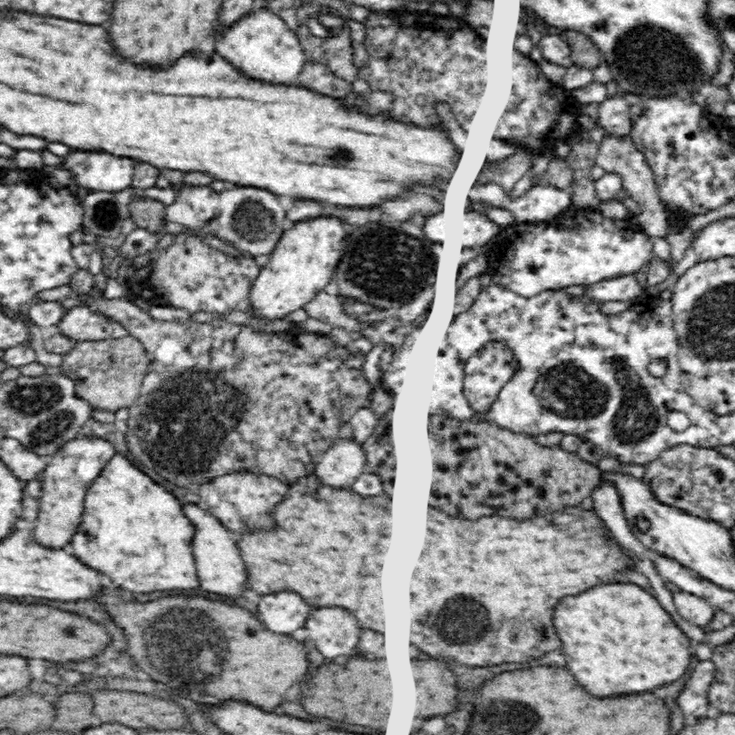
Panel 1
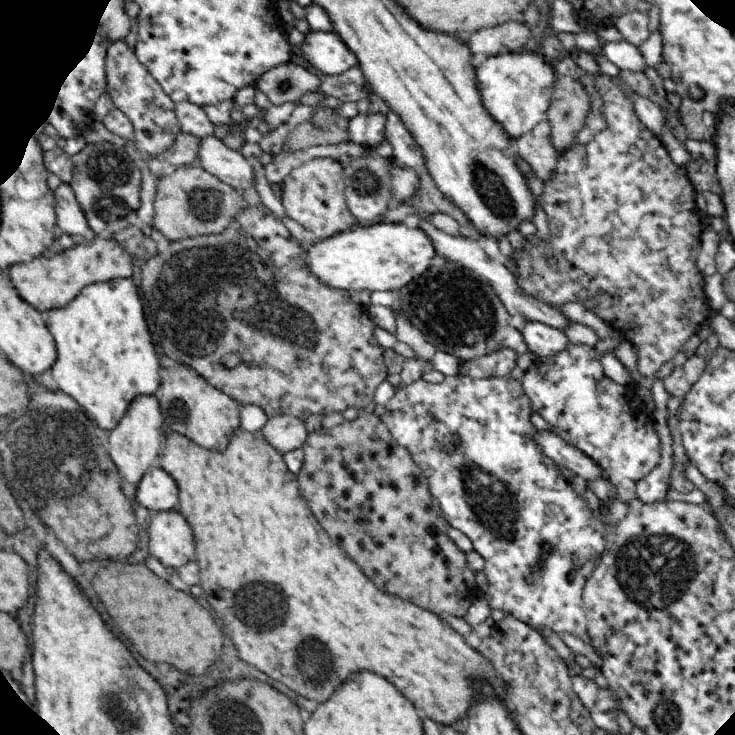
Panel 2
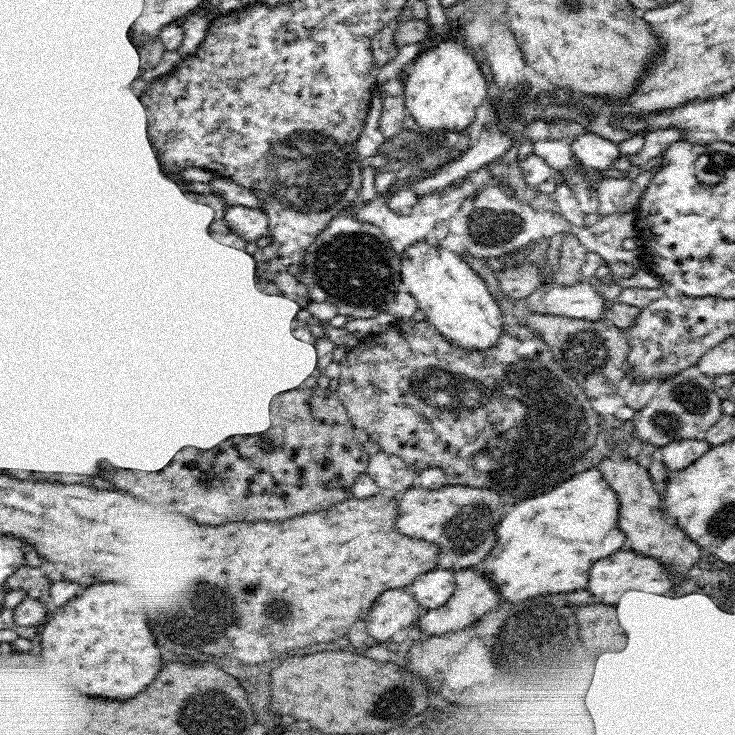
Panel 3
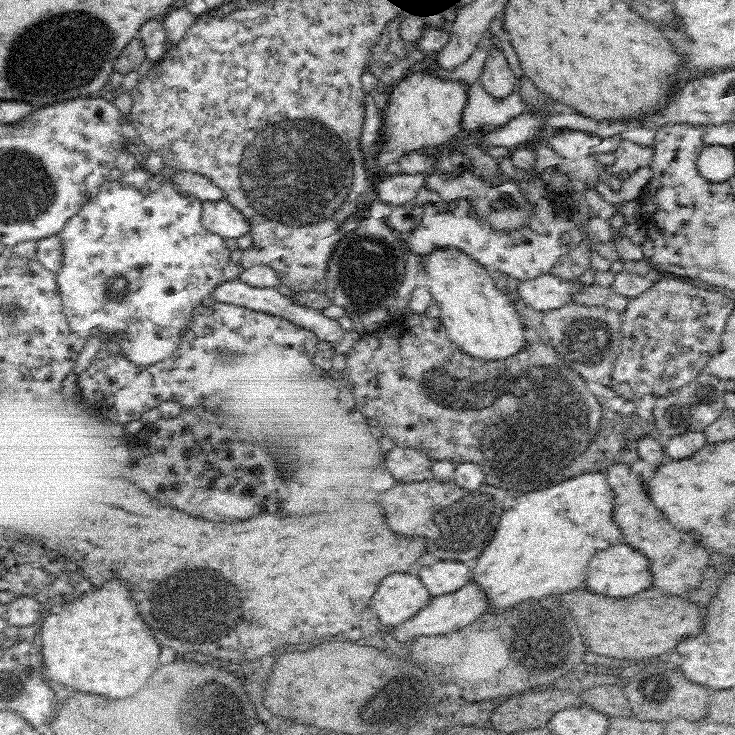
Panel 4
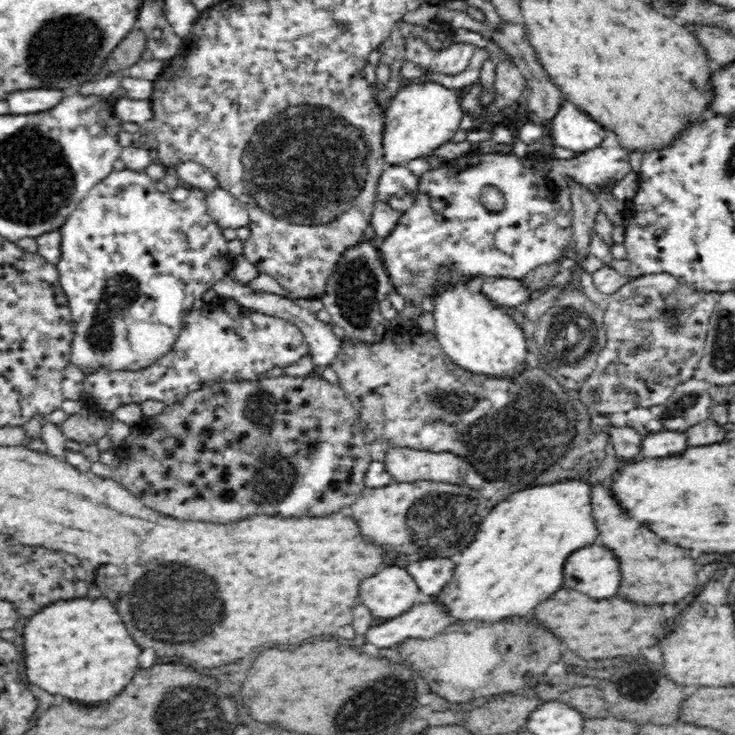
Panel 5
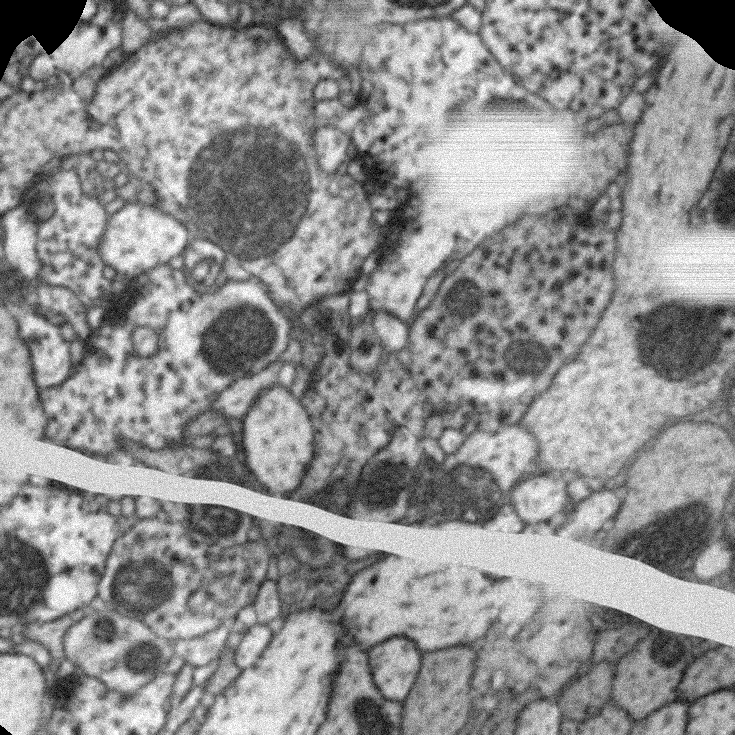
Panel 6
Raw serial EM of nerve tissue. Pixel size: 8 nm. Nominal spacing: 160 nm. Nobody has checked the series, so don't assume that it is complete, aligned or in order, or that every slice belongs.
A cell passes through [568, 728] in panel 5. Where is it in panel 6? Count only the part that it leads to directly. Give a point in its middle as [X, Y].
[538, 727]

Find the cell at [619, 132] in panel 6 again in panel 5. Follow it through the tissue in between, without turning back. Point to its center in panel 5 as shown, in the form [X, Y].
[87, 429]

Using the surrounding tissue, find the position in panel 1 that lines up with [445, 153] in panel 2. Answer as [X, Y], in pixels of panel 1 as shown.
[260, 154]

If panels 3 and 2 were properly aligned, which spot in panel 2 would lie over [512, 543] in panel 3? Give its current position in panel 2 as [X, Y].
[141, 397]

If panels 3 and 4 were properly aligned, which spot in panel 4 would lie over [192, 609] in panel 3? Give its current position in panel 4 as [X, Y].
[202, 605]

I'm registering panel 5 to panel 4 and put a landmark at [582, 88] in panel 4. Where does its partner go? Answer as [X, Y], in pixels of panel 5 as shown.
[592, 84]

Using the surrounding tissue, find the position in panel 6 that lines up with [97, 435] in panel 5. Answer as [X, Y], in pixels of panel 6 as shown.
[587, 189]

